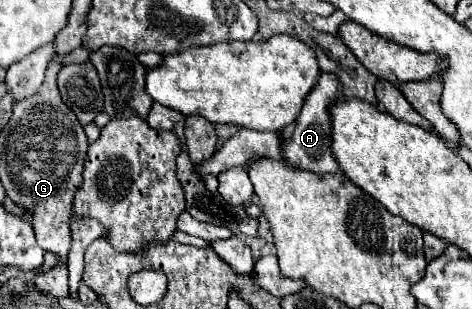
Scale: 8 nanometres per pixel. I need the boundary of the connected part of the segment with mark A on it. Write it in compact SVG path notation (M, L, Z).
M322 72L320 80L316 82L316 88L310 92L308 100L304 102L304 108L296 122L292 122L288 128L282 130L286 146L284 146L284 160L292 166L300 166L304 170L312 170L318 174L326 172L338 172L338 162L332 156L332 116L330 108L336 104L338 94L342 92L342 82L332 72Z

